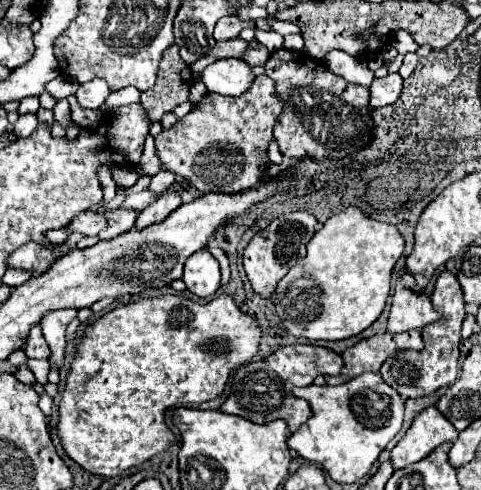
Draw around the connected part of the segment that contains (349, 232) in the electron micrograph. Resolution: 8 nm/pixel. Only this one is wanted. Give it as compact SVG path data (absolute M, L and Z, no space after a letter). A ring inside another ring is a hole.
M359 208L331 216L307 244L307 254L277 284L273 304L283 328L307 340L345 340L361 334L383 312L391 270L405 246L391 224L367 218Z

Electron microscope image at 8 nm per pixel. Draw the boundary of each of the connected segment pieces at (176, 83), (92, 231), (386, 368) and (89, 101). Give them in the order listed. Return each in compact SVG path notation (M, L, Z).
M175 46L167 48L159 62L155 86L149 92L143 92L139 100L147 114L147 120L151 124L159 122L165 112L171 112L175 106L187 102L191 84L191 68L181 60Z
M83 212L81 216L77 216L77 220L73 220L73 224L69 224L67 230L71 230L71 232L81 232L81 234L85 234L85 236L97 236L103 228L105 228L105 218L103 218L103 214Z
M441 272L435 290L431 294L433 308L441 314L441 318L421 330L425 348L415 352L415 350L403 350L393 356L389 356L383 366L381 366L381 376L383 380L395 388L403 400L409 398L421 398L427 396L443 386L449 386L457 378L457 358L459 358L459 342L461 342L461 324L465 318L465 302L463 302L463 292L461 286L457 284L457 278L451 272Z
M97 78L97 80L91 80L89 84L81 84L79 90L75 92L75 98L81 108L101 108L109 94L111 92L105 80Z

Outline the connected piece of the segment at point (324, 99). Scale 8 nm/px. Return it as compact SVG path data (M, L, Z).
M275 50L265 62L265 74L275 82L277 94L285 100L285 108L275 124L275 140L281 154L289 158L311 158L315 162L329 158L345 158L361 150L373 138L373 118L369 108L369 92L365 86L345 82L335 76L325 62L305 52Z

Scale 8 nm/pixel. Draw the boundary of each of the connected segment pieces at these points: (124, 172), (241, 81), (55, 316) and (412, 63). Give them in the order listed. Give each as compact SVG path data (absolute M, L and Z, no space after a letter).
M117 166L113 168L113 180L117 187L129 188L137 182L139 174L135 172L135 168L129 168L129 166Z
M239 58L217 60L201 72L201 80L207 86L207 90L223 96L239 96L249 88L253 78L255 76L251 74L249 64L245 64Z
M55 310L55 312L49 312L41 318L39 326L41 326L41 332L43 332L43 338L47 340L51 352L55 354L53 356L53 362L57 366L61 366L63 362L63 350L65 350L65 328L67 324L77 316L77 310Z
M407 54L405 60L403 60L403 64L401 64L401 68L399 68L399 74L403 78L409 78L413 74L415 66L417 66L417 54Z

